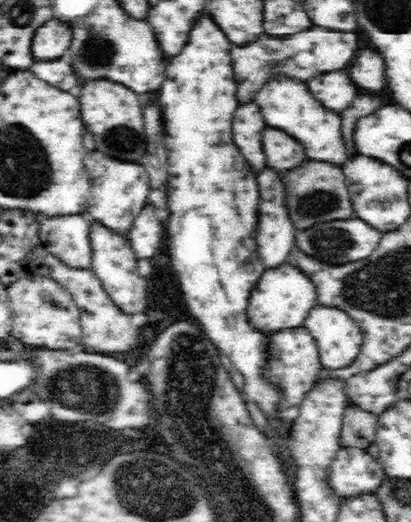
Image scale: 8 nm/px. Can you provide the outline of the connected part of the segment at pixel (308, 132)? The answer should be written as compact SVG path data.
M269 80L261 90L257 91L253 101L261 106L260 112L265 122L273 128L279 128L293 136L295 140L303 140L301 146L310 161L320 161L336 164L342 167L347 160L345 144L341 142L341 116L315 102L309 92L308 86L293 80Z

